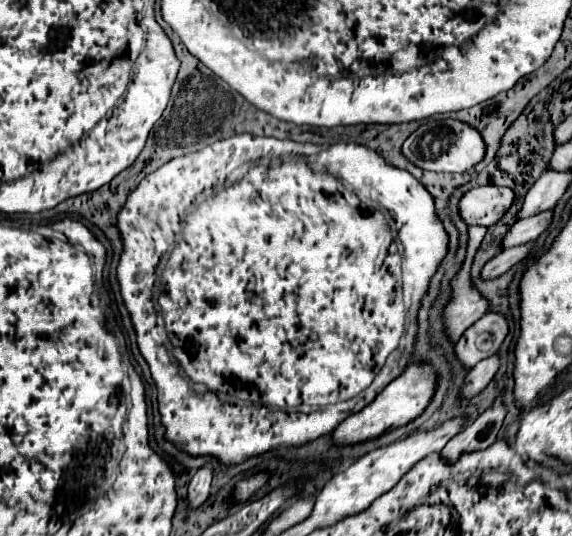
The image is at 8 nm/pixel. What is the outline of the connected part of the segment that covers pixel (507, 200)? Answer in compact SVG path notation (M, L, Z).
M497 186L471 188L459 200L459 216L469 226L491 226L513 204L513 190Z

